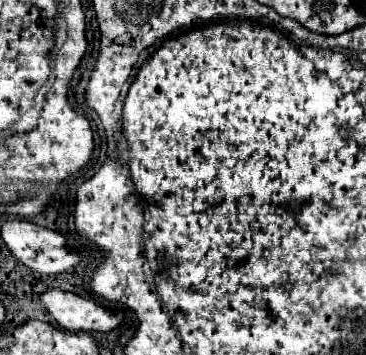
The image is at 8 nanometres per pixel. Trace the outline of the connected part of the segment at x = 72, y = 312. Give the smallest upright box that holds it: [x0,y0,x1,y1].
[39,289,123,331]

